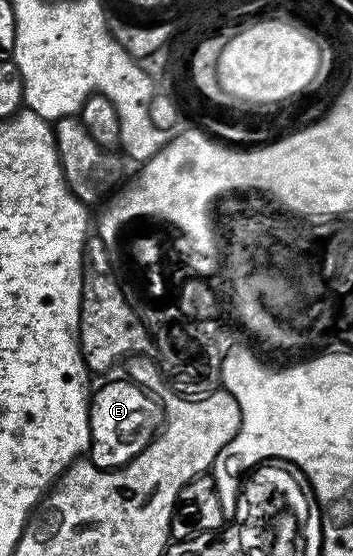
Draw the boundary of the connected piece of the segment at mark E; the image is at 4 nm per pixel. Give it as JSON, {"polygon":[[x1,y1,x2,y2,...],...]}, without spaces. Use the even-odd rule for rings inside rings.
{"polygon":[[127,377,113,379,94,390,89,419,91,446,88,458,98,469,108,471,127,465,142,454,167,422,162,402]]}

